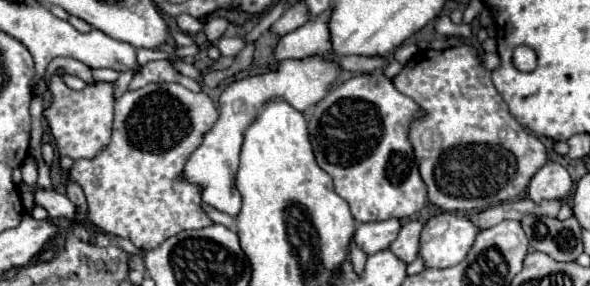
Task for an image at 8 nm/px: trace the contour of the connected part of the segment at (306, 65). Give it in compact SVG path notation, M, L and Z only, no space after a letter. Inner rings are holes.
M307 57L305 61L293 61L285 59L279 63L279 67L267 75L253 75L245 77L241 81L233 81L225 87L219 103L221 113L219 121L213 125L213 129L205 135L199 149L191 155L191 159L185 165L185 179L191 183L197 183L203 187L203 201L213 205L217 211L227 215L239 215L241 211L241 193L235 187L235 175L239 167L239 151L243 143L243 133L253 121L259 107L263 107L269 99L285 99L295 109L305 111L307 107L315 105L325 97L329 91L329 85L337 79L339 69L337 65L329 61L321 61L321 57Z

